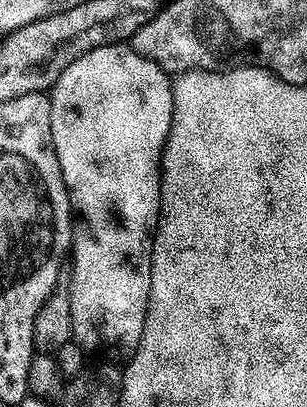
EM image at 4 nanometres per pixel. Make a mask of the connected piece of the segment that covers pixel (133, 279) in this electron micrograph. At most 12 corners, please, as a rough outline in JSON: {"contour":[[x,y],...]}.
{"contour":[[132,45],[67,64],[73,341],[131,356],[173,82]]}

